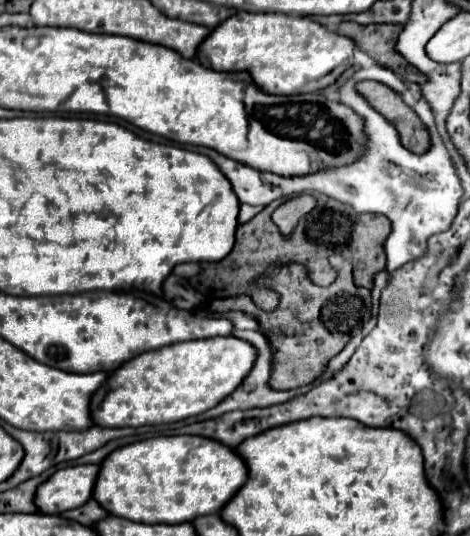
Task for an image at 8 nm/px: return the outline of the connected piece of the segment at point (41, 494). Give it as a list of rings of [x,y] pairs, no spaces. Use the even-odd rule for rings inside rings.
[[[98,464],[58,470],[48,482],[38,488],[36,506],[42,514],[60,514],[64,510],[72,510],[86,504],[94,494],[98,472]]]

